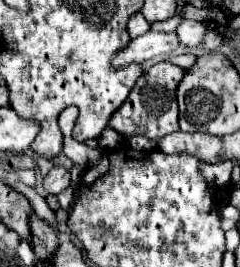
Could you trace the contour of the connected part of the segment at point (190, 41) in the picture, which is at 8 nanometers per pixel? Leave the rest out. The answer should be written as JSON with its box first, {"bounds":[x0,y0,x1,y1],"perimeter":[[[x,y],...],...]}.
{"bounds":[174,21,206,47],"perimeter":[[[180,21],[180,25],[176,27],[174,33],[178,35],[178,41],[182,45],[196,47],[196,45],[200,45],[202,37],[206,35],[206,25],[198,23],[198,21]]]}

